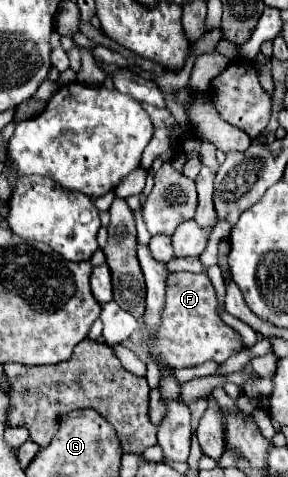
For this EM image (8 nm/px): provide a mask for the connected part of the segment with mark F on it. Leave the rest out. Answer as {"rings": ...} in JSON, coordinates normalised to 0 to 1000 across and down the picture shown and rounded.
{"rings":[[[590,572],[576,597],[576,648],[542,706],[514,706],[507,686],[493,686],[451,711],[458,719],[507,723],[514,740],[535,753],[563,748],[611,774],[681,769],[715,757],[778,761],[792,748],[840,736],[847,719],[833,698],[785,681],[750,648],[757,631],[743,618],[743,602],[708,572]]]}

